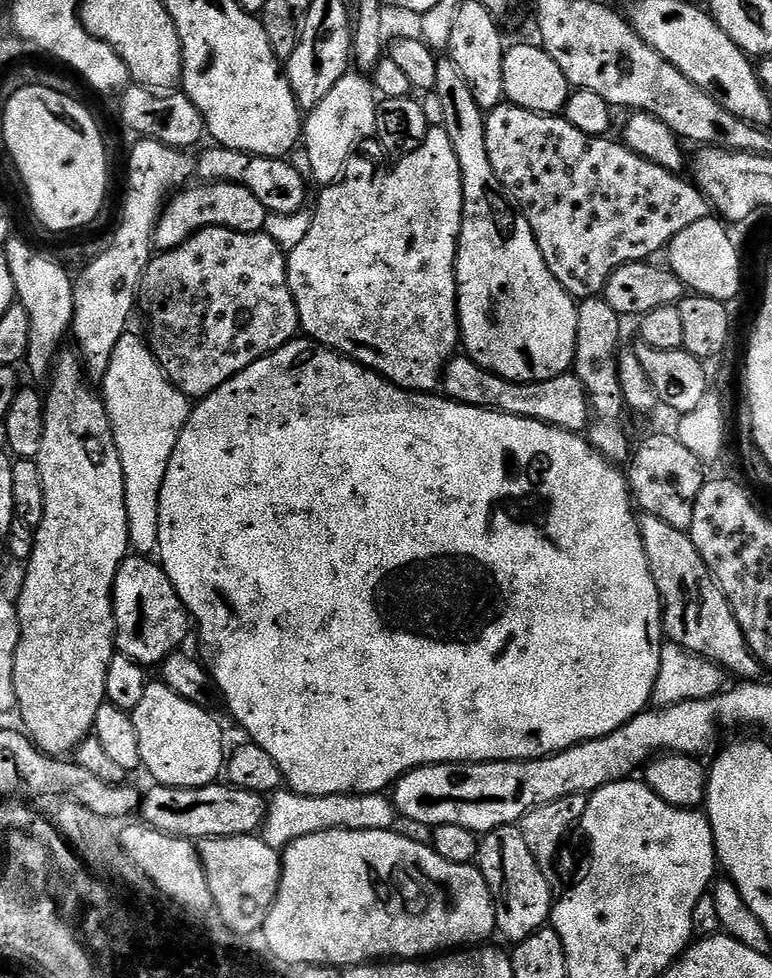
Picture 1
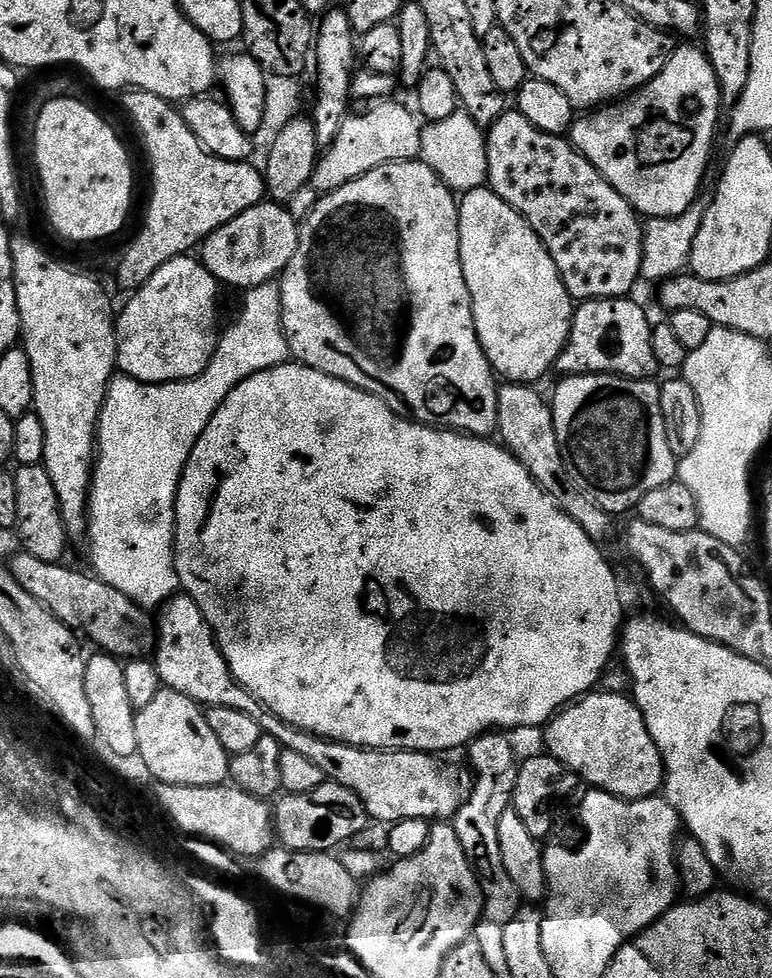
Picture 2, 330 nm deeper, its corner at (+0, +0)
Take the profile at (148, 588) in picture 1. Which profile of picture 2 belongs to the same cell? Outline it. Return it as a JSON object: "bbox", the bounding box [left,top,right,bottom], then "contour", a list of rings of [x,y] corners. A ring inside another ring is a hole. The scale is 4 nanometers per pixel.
{"bbox":[154,594,466,826],"contour":[[[177,594],[167,601],[159,609],[160,620],[158,616],[158,627],[156,629],[156,647],[154,649],[154,663],[158,674],[160,675],[160,683],[163,685],[167,691],[177,692],[182,694],[186,698],[190,698],[193,702],[201,706],[207,706],[208,708],[213,708],[214,706],[230,706],[230,710],[238,710],[242,714],[246,714],[250,718],[254,718],[254,722],[258,722],[261,733],[265,736],[272,736],[279,742],[281,749],[283,750],[295,750],[298,754],[303,754],[306,759],[312,763],[313,766],[318,766],[318,770],[322,770],[322,774],[331,783],[341,784],[346,786],[346,790],[350,790],[356,795],[362,802],[362,806],[368,811],[369,817],[373,821],[387,824],[389,826],[397,824],[400,820],[405,820],[406,818],[422,818],[423,820],[429,822],[444,822],[449,818],[456,815],[456,811],[464,805],[466,799],[466,784],[460,781],[460,776],[451,768],[448,764],[443,764],[443,759],[437,758],[435,755],[429,754],[427,752],[402,752],[399,750],[381,750],[378,748],[356,748],[352,744],[337,744],[334,740],[325,740],[322,736],[313,736],[312,733],[306,732],[301,728],[296,728],[293,724],[286,723],[282,718],[278,718],[271,712],[270,709],[264,707],[263,704],[259,704],[255,698],[252,697],[248,691],[245,690],[234,678],[234,674],[230,670],[230,666],[226,662],[226,658],[221,654],[220,647],[216,645],[216,635],[212,632],[212,627],[206,622],[206,618],[202,614],[202,610],[198,610],[198,606],[191,600],[187,594]]]}

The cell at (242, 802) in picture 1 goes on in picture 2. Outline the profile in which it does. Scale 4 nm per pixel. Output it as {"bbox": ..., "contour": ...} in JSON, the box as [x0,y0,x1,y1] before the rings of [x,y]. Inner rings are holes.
{"bbox":[274,782,370,853],"contour":[[[325,782],[306,794],[289,792],[274,804],[274,836],[289,852],[331,853],[347,845],[368,823],[370,817],[360,799],[341,784]]]}

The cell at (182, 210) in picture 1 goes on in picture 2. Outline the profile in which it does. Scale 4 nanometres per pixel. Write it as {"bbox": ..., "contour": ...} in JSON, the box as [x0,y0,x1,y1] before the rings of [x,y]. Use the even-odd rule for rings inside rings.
{"bbox":[198,202,299,290],"contour":[[[261,202],[211,232],[198,249],[198,259],[221,285],[247,290],[273,283],[288,267],[290,258],[294,258],[299,241],[297,217],[291,216],[283,203]]]}

